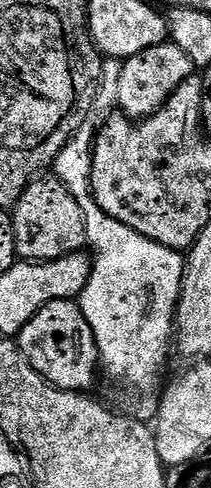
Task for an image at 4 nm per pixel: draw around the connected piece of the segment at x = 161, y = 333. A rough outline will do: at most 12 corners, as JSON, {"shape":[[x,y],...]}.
{"shape":[[96,126],[52,170],[94,255],[80,295],[114,382],[146,390],[172,354],[187,259],[90,193]]}

